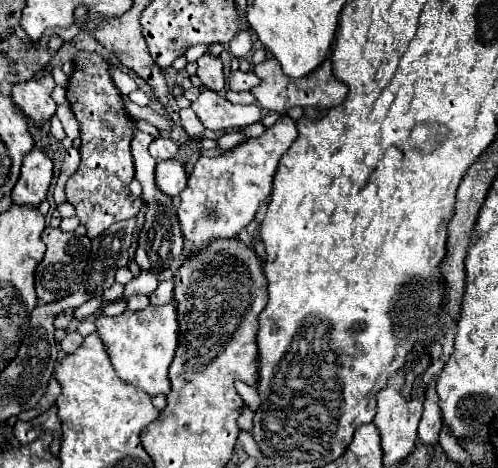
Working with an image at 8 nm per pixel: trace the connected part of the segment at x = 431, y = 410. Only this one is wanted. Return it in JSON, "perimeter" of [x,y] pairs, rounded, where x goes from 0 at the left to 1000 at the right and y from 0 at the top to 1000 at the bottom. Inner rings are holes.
{"perimeter":[[[873,812],[857,829],[853,846],[853,876],[841,902],[841,940],[853,953],[873,953],[882,944],[882,927],[890,915],[886,880],[878,872],[878,838],[873,838]]]}

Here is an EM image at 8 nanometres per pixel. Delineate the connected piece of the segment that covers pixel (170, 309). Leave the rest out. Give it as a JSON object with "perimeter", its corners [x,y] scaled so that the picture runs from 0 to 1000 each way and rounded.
{"perimeter":[[[355,645],[331,654],[299,654],[291,662],[251,662],[239,675],[195,675],[191,679],[195,714],[207,726],[219,769],[243,812],[283,829],[299,846],[327,842],[343,833],[339,782],[351,765],[355,726],[359,726],[359,684],[355,684]]]}

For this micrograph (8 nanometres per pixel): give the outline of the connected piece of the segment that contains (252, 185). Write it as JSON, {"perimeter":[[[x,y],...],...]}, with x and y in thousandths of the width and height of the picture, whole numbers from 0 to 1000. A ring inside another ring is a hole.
{"perimeter":[[[564,248],[520,295],[500,295],[440,333],[404,333],[392,346],[388,372],[359,415],[363,436],[355,449],[363,500],[376,517],[367,534],[371,556],[404,543],[428,509],[480,509],[484,491],[496,487],[524,436],[540,423],[556,350],[596,291],[592,261],[580,248]]]}

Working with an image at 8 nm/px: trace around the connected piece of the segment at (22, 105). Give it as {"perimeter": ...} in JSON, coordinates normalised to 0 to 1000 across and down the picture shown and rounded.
{"perimeter":[[[94,141],[94,158],[82,171],[58,171],[26,184],[26,218],[38,235],[70,261],[70,269],[86,269],[110,244],[110,218],[102,214],[102,197],[110,188],[102,145]]]}

